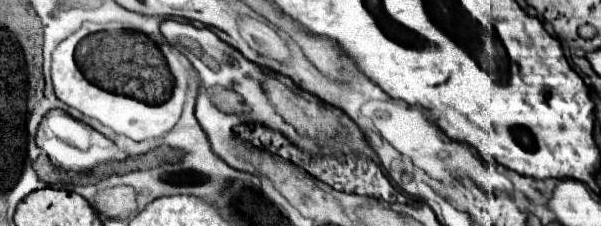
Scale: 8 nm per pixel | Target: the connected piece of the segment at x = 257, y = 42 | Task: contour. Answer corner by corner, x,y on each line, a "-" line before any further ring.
240,16
238,28
240,28
242,38
258,54
264,54
264,56
270,56
270,58
276,58
276,60
282,60
282,58
288,56
286,44
268,24
264,24
256,18
250,18
250,16

